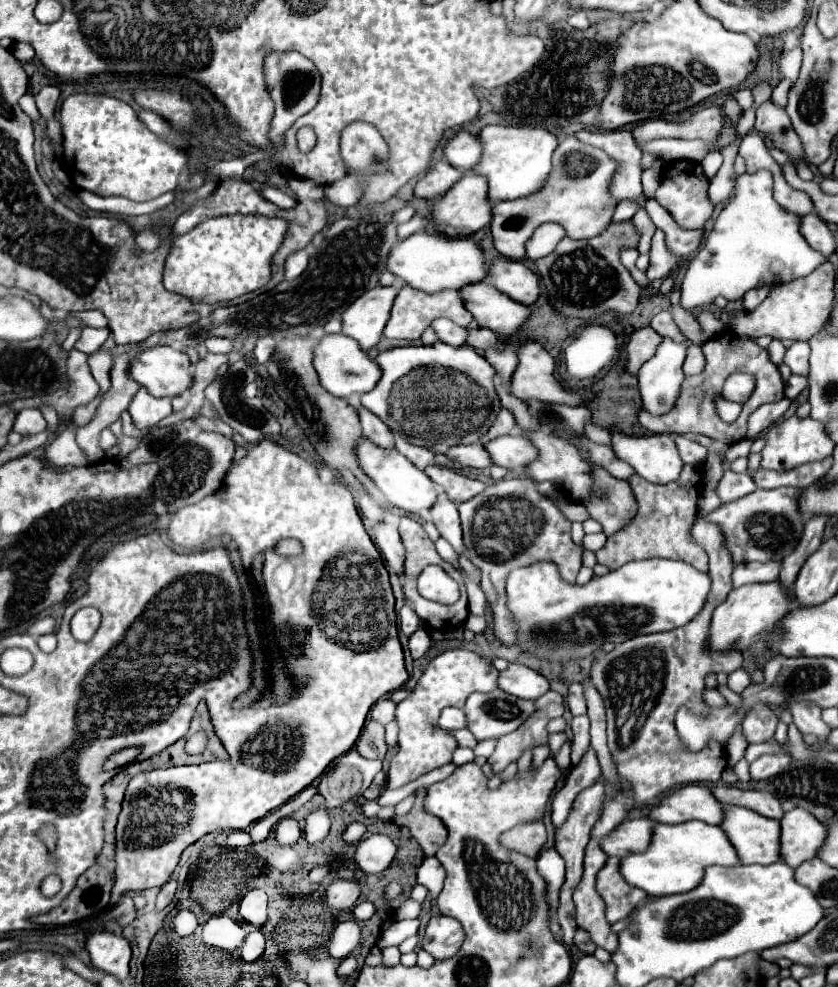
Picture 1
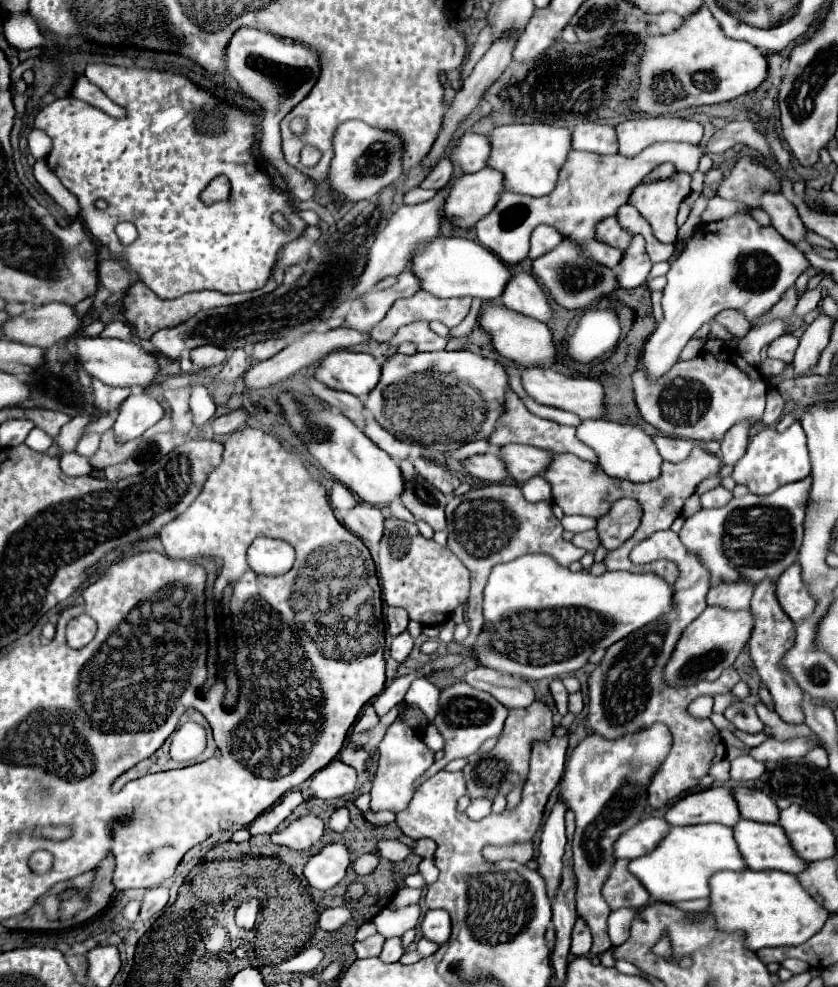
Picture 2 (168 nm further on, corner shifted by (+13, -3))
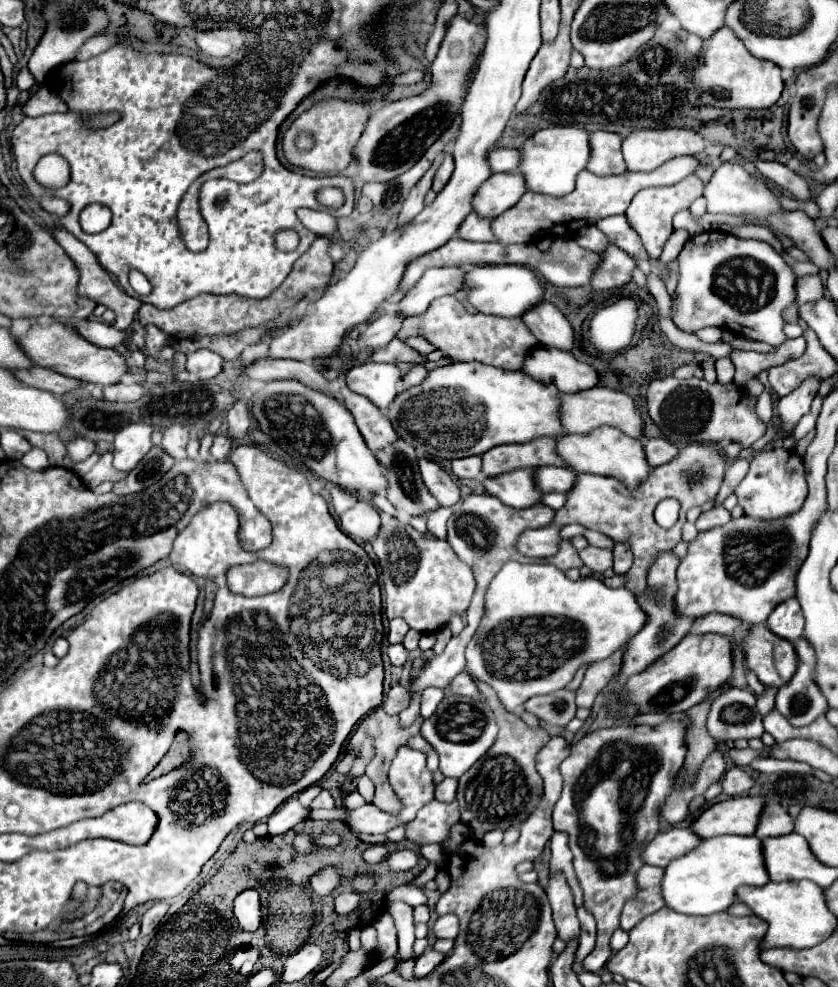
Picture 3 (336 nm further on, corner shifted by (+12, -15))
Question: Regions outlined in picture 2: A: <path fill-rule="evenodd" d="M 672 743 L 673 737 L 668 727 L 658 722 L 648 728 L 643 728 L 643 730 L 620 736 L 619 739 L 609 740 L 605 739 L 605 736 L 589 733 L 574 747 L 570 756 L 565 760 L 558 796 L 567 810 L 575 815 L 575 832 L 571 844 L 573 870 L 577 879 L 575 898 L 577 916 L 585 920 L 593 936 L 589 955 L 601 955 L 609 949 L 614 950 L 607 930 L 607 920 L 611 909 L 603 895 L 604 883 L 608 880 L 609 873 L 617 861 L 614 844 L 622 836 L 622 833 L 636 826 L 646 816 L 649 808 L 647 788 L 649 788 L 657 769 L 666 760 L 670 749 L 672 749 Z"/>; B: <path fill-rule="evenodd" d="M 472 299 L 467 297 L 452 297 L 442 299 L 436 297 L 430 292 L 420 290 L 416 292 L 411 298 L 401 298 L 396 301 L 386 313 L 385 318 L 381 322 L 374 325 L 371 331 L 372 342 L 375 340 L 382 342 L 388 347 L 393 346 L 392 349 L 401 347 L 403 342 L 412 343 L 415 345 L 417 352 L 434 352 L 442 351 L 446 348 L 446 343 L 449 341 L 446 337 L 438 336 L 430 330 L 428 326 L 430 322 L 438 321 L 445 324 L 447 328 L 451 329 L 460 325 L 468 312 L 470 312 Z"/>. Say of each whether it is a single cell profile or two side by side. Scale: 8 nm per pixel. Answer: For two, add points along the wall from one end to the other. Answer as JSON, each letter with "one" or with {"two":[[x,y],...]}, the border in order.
{"A":"one","B":{"two":[[428,323],[422,320],[414,320],[403,325],[386,344]]}}

